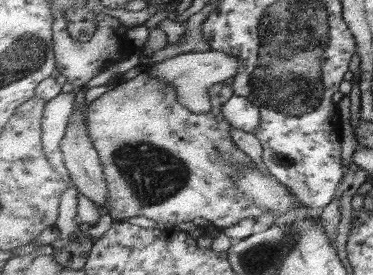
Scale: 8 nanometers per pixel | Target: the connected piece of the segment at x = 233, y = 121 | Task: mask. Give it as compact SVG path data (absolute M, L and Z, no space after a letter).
M233 95L222 108L224 117L235 128L255 133L261 127L261 113L252 99Z

